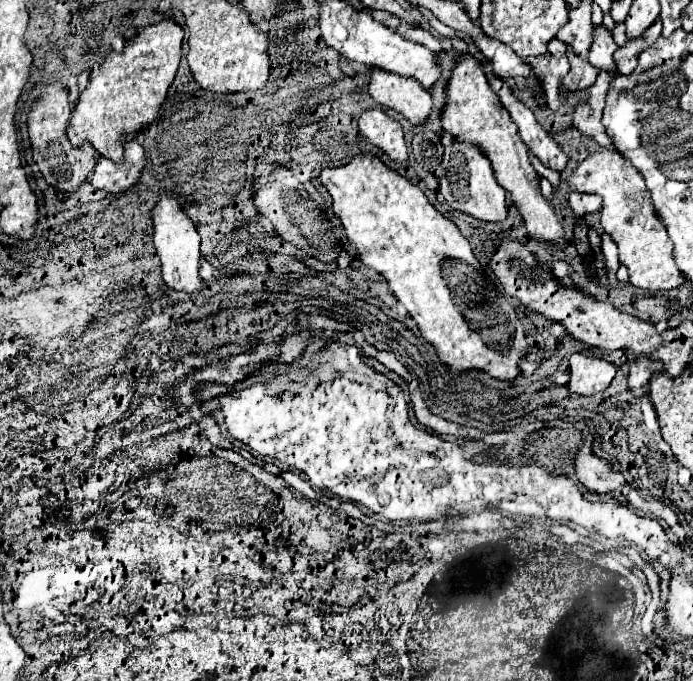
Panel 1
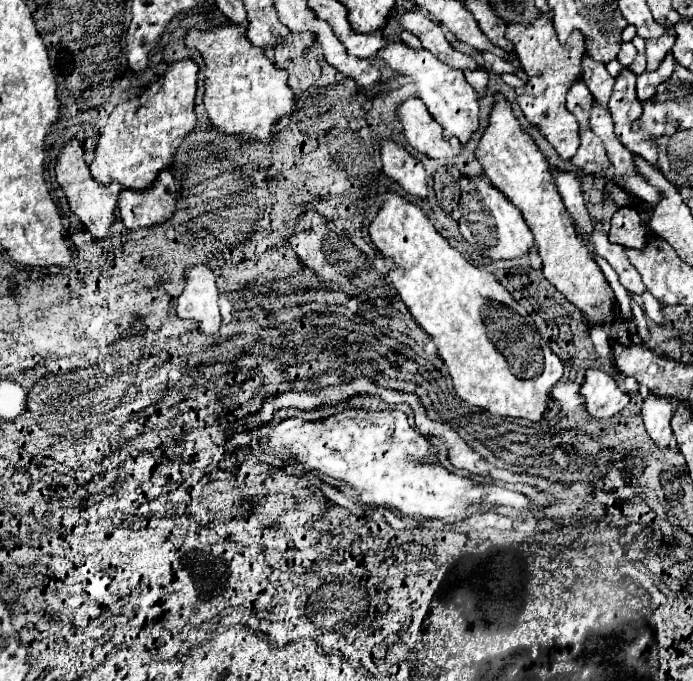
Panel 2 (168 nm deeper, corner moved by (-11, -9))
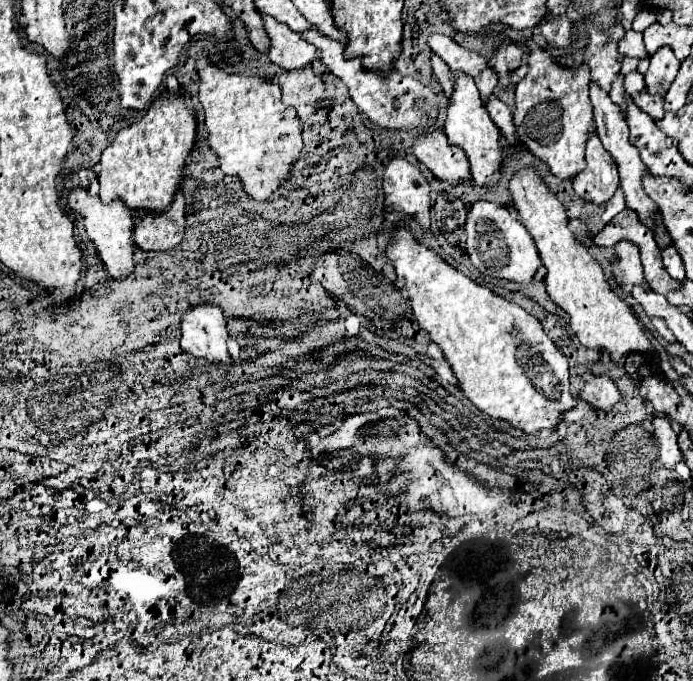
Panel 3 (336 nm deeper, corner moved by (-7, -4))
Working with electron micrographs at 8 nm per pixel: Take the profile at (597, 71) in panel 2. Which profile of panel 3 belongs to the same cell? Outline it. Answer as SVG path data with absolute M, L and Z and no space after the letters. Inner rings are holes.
M594 81L590 83L590 101L592 101L592 107L594 107L594 123L596 123L596 129L598 129L598 137L600 137L602 145L604 145L604 149L614 157L614 161L618 165L618 171L620 171L620 187L622 187L622 191L626 195L626 207L634 209L638 213L640 221L644 225L648 225L650 229L654 229L654 221L650 221L650 215L658 207L656 207L656 203L642 189L642 175L646 175L648 169L640 161L636 147L632 147L630 141L628 141L628 125L624 121L622 109L620 109L620 105L616 105L610 99L610 95L602 87L596 87Z

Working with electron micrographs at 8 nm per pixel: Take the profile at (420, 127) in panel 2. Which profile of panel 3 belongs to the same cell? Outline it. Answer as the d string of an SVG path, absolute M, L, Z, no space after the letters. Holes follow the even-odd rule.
M428 129L414 139L412 153L442 181L470 181L470 163L464 151L460 151L456 145L450 145L442 129Z

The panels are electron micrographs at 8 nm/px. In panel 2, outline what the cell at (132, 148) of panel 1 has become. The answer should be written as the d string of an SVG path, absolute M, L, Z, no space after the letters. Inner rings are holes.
M162 172L160 180L148 192L120 194L120 218L128 230L140 230L164 224L176 212L176 182L170 172Z

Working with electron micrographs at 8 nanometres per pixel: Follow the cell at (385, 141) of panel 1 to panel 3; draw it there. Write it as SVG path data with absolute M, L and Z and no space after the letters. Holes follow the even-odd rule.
M402 157L390 159L384 169L386 209L402 215L414 215L424 231L430 229L430 197L428 181L420 169Z

